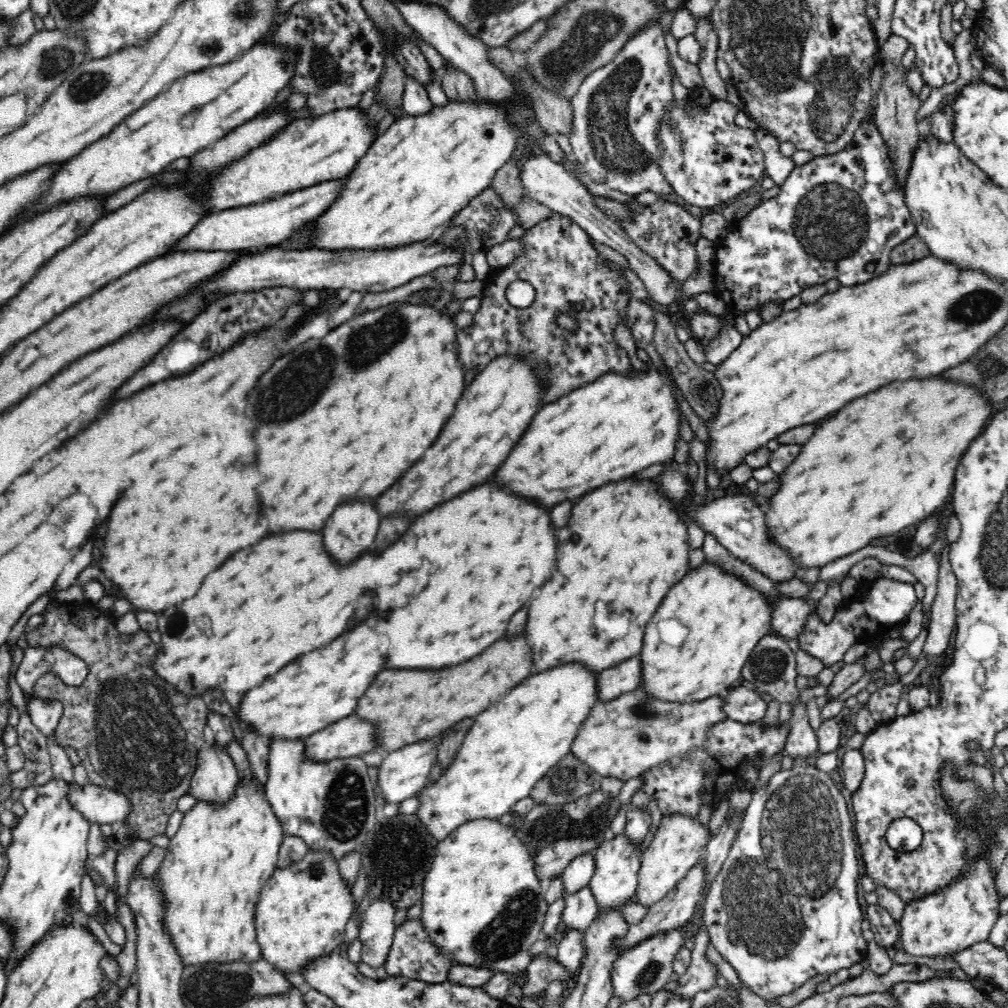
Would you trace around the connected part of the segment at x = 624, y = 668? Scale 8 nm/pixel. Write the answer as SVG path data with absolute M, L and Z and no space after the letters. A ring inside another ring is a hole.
M634 656L597 674L597 702L614 700L626 692L636 690L640 684L640 657Z

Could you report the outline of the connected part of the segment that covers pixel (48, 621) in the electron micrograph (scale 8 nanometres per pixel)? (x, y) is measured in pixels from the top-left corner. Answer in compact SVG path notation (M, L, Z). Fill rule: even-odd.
M52 600L48 603L45 610L41 612L41 615L44 616L44 622L38 625L38 628L34 628L30 632L24 634L22 641L24 645L30 647L60 647L70 651L86 663L86 666L88 667L88 676L86 676L86 680L84 680L82 684L78 684L78 686L68 686L67 684L64 684L60 678L57 678L54 673L43 674L36 680L35 685L33 686L33 692L30 696L31 698L41 698L42 700L59 700L63 704L63 714L54 735L56 744L60 745L63 749L66 747L73 748L76 753L78 753L82 766L84 766L88 772L88 779L91 785L112 789L112 791L116 791L118 794L125 794L125 796L129 798L130 814L129 818L124 819L123 822L129 824L131 828L133 828L137 838L148 840L157 834L164 834L166 832L166 824L168 824L170 814L177 809L176 804L178 804L178 799L182 798L184 794L189 794L189 791L191 790L191 779L195 772L195 766L198 766L197 754L199 750L208 749L212 744L211 740L208 738L207 730L207 715L210 711L202 698L197 698L196 696L196 698L188 700L188 698L180 696L178 691L174 690L170 684L166 684L166 690L164 690L164 686L160 686L160 676L157 675L157 672L155 672L152 667L153 662L156 661L155 656L157 655L159 648L152 639L150 639L147 631L140 629L134 634L123 635L115 627L116 619L113 618L109 612L96 617L98 612L97 605L96 603L91 604L89 602L87 603L87 606L88 608L92 608L92 612L95 615L95 629L76 629L78 618L74 618L74 614L70 614L70 612L74 612L74 608L73 610L68 610L68 614L66 614L66 610L62 608L62 604L60 603L60 606L58 606L58 603L57 600Z

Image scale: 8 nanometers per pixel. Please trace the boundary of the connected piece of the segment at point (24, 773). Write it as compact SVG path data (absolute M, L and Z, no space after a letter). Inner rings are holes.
M19 710L19 724L14 728L18 732L18 747L22 749L25 755L25 765L22 770L12 772L9 780L12 789L26 789L35 788L36 786L43 786L52 780L53 770L51 767L51 759L48 749L48 742L41 731L38 731L26 710Z

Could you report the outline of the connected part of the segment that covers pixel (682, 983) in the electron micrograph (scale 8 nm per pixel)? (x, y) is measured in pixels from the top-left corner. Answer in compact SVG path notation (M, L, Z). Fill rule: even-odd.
M699 927L693 942L690 966L684 974L679 975L678 988L674 990L674 995L682 999L692 999L698 992L710 990L712 985L716 985L718 976L717 968L706 956L707 944L710 943L706 927Z

